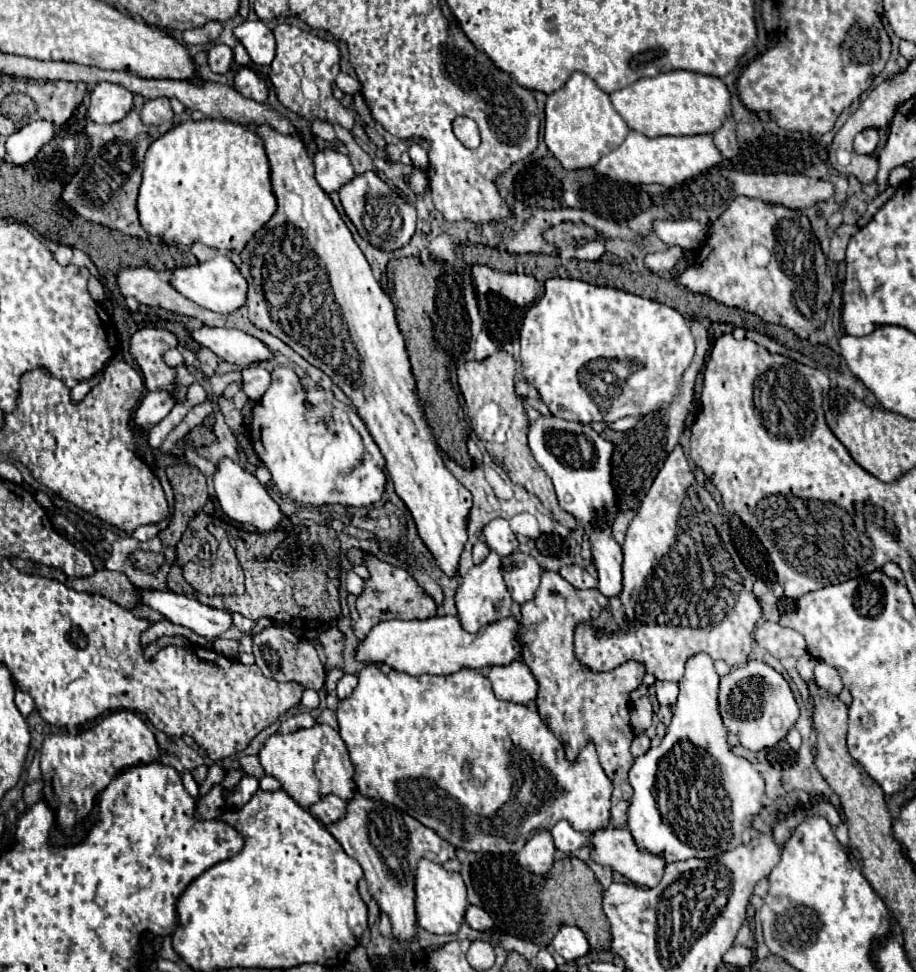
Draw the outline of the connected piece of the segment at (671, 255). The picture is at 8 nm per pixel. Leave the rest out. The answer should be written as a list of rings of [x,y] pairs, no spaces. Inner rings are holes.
[[[674,245],[674,247],[668,247],[668,249],[664,249],[664,251],[658,251],[658,253],[648,253],[648,255],[644,257],[644,265],[646,265],[652,273],[660,275],[660,273],[664,273],[664,271],[670,271],[680,257],[682,257],[682,249]]]

